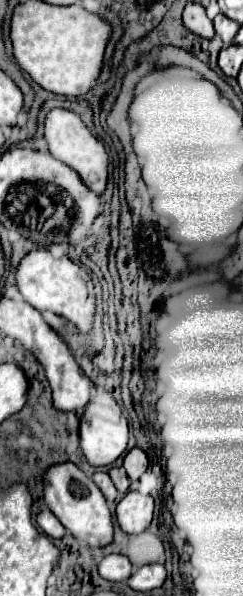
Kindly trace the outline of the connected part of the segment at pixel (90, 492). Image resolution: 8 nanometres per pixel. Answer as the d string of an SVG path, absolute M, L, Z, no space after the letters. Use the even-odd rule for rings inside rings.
M58 463L50 465L46 469L44 477L44 503L50 507L50 511L56 515L56 519L78 537L78 541L84 541L88 547L104 547L112 541L112 515L106 505L106 499L102 491L94 485L94 481L78 469L74 463Z

